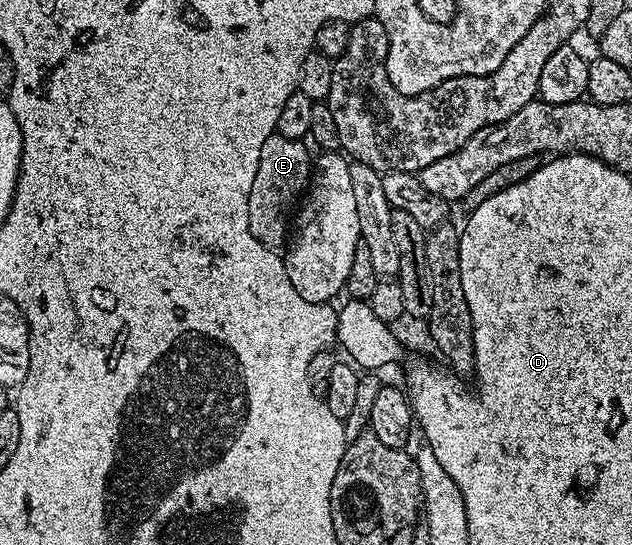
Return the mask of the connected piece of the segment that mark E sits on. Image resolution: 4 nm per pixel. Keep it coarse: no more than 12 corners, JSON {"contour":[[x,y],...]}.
{"contour":[[261,144],[247,195],[251,239],[276,250],[312,176],[313,152]]}

